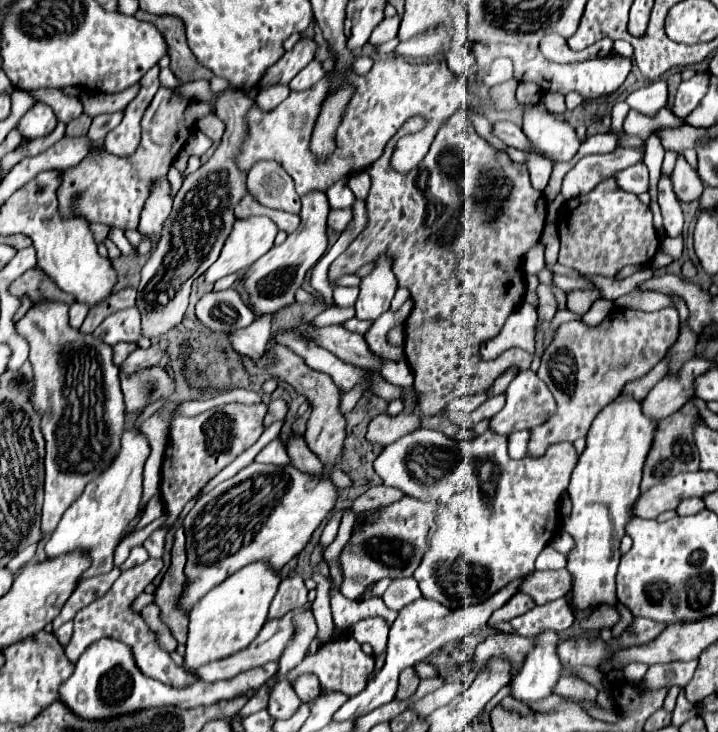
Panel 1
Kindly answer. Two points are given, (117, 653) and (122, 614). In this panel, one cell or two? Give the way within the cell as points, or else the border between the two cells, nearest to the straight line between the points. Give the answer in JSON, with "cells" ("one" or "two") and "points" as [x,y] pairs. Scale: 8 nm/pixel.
{"cells":"two","points":[[75,665],[82,656],[82,653],[91,644],[103,638],[112,638],[129,646],[135,664],[145,676],[175,688],[184,688],[191,684]]}

